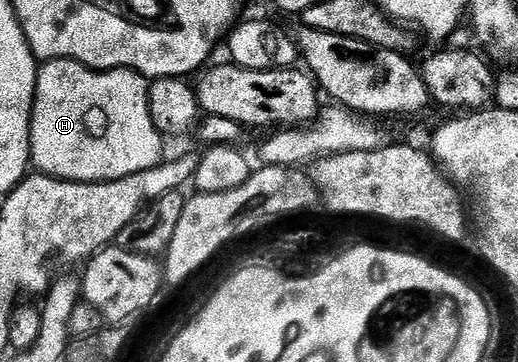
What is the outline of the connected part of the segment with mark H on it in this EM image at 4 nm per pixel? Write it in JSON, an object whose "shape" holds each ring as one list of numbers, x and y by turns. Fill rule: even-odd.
{"shape":[[54,58,45,61,36,72,36,95,32,105,32,127,30,128,30,148,32,149,31,165,47,178,61,178,63,182,113,182,122,180,134,172,146,172,165,161,164,142,161,132,154,128,154,120,148,108,149,79,137,70,91,70,81,62,69,58]]}

